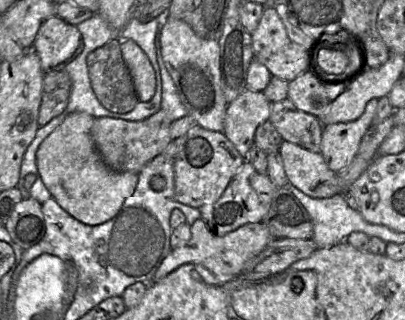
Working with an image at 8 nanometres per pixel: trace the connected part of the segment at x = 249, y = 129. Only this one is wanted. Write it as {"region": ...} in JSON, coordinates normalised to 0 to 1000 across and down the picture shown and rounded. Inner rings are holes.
{"region":[[[605,281],[563,325],[551,419],[602,494],[630,453],[635,397],[664,375],[669,325],[649,288],[617,281]]]}

